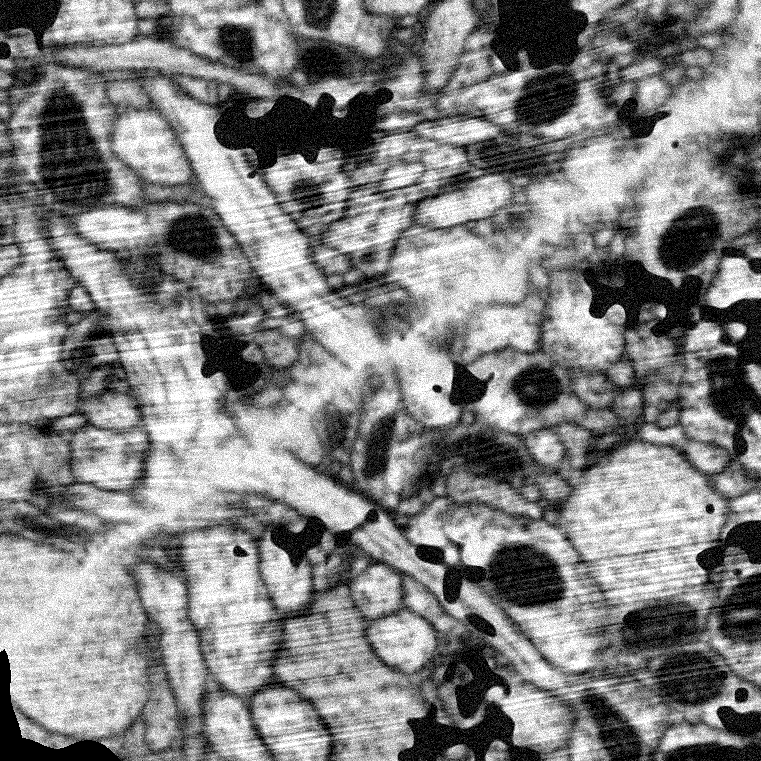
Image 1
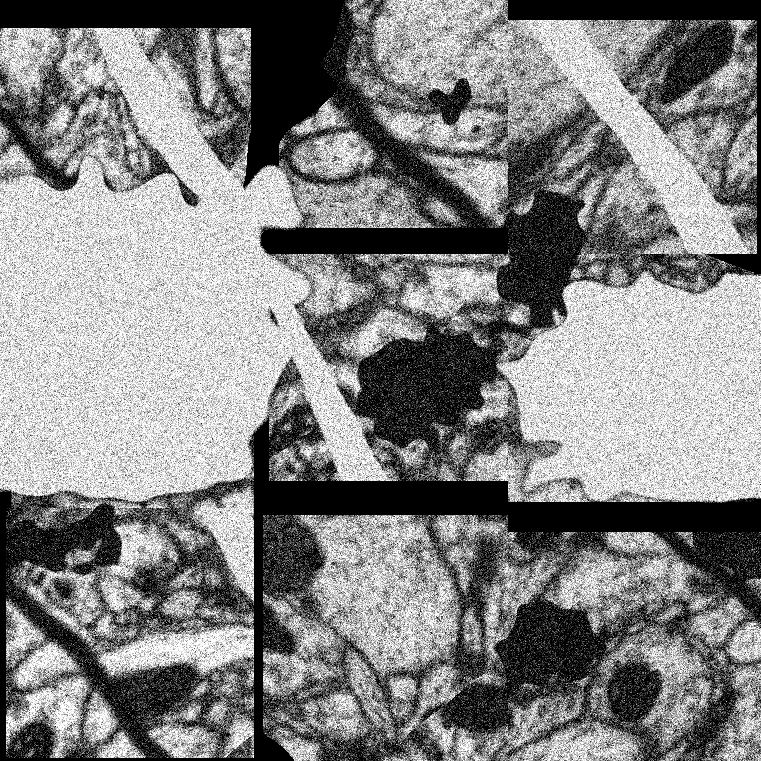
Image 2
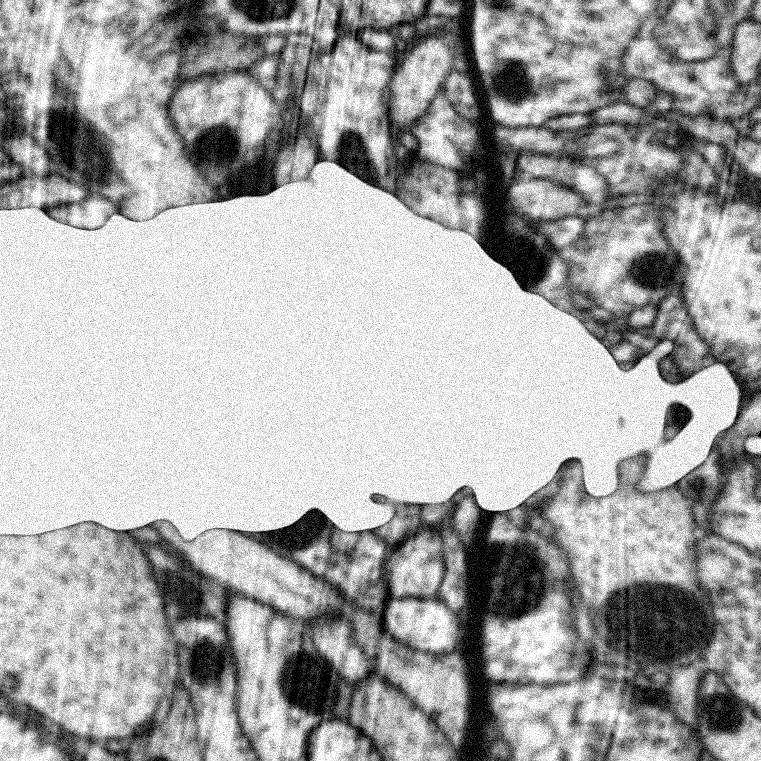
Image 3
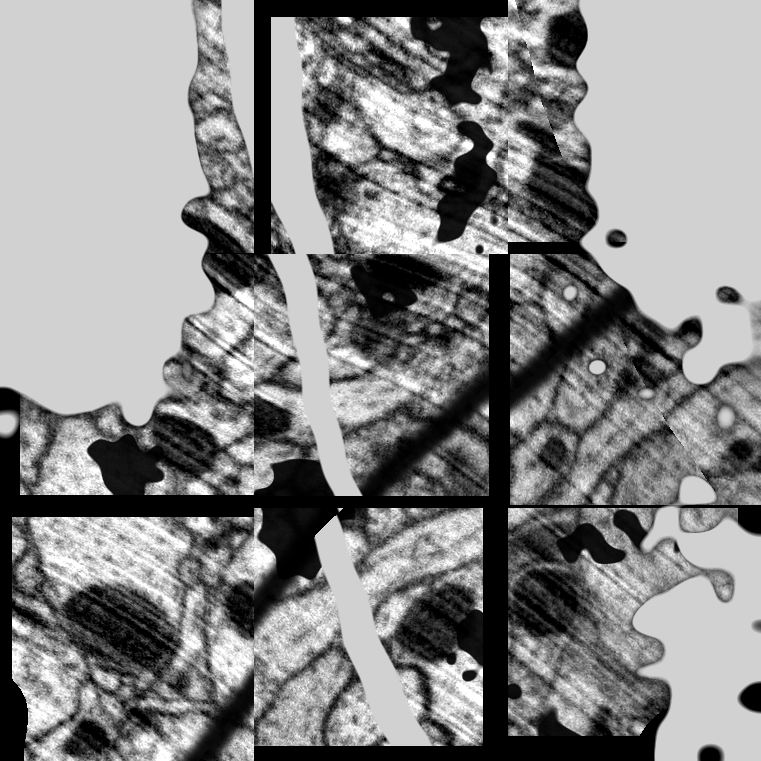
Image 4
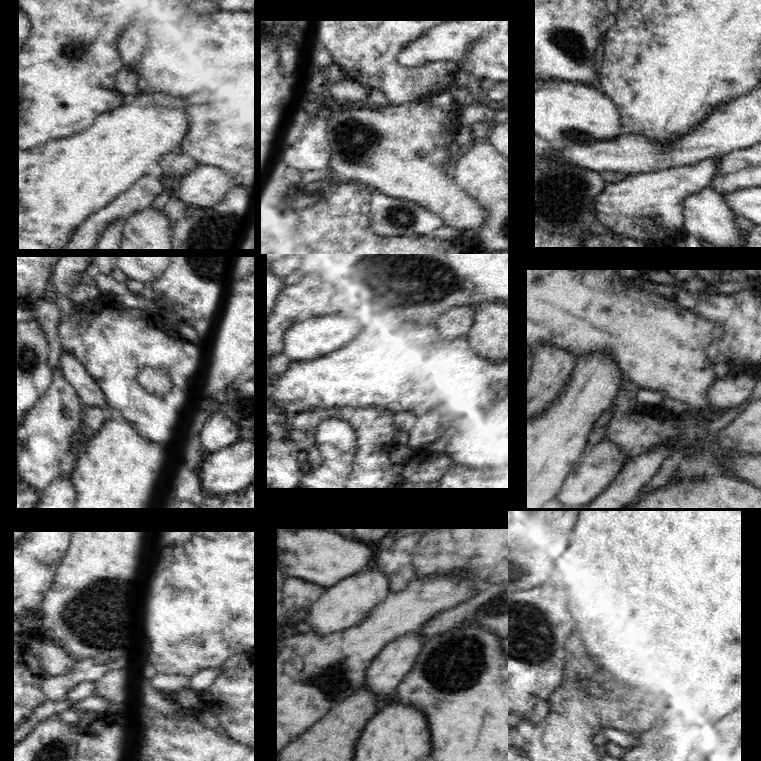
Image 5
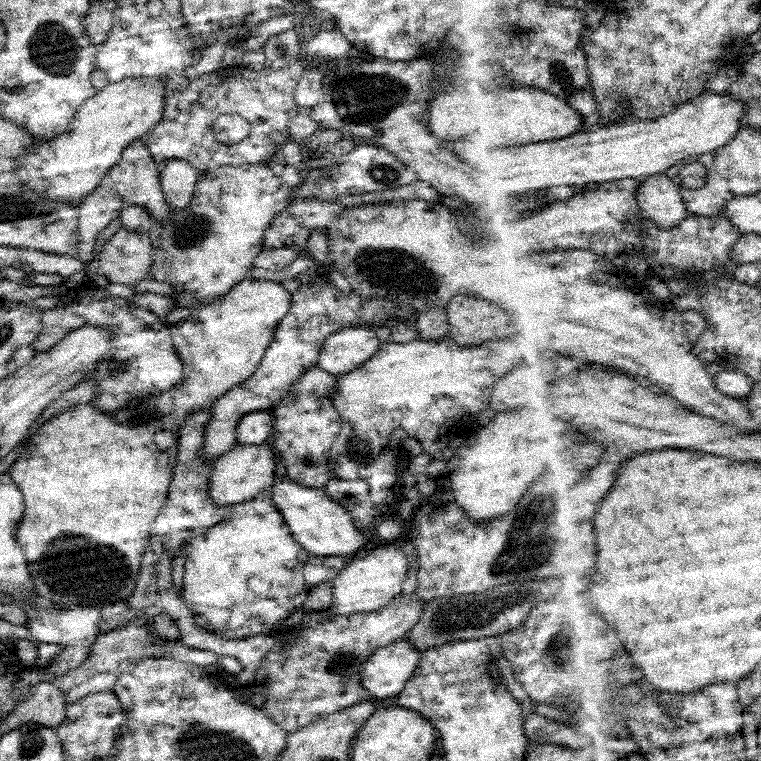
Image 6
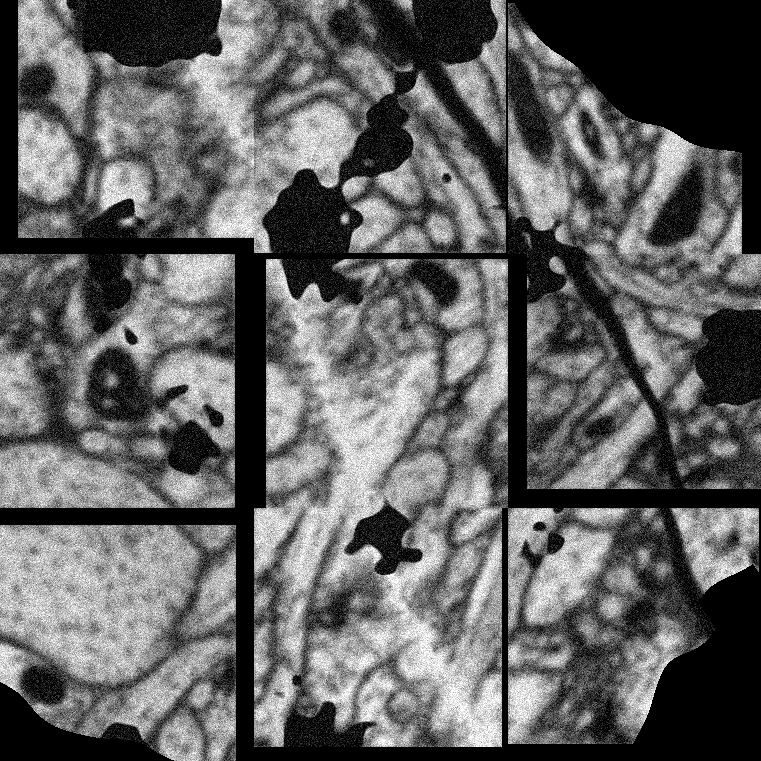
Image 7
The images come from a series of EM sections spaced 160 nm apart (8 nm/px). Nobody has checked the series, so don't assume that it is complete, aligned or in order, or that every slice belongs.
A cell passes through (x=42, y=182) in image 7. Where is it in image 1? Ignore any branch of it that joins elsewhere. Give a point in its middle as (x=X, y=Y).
(x=288, y=727)

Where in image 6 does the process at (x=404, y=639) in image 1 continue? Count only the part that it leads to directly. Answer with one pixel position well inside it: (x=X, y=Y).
(x=364, y=585)

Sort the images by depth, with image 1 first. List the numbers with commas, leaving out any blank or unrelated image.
1, 2, 3, 4, 5, 6, 7

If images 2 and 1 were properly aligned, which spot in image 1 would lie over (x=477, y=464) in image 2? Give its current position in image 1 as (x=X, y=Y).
(x=349, y=60)

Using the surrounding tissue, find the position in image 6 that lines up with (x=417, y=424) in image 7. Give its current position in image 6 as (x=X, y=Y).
(x=427, y=342)

